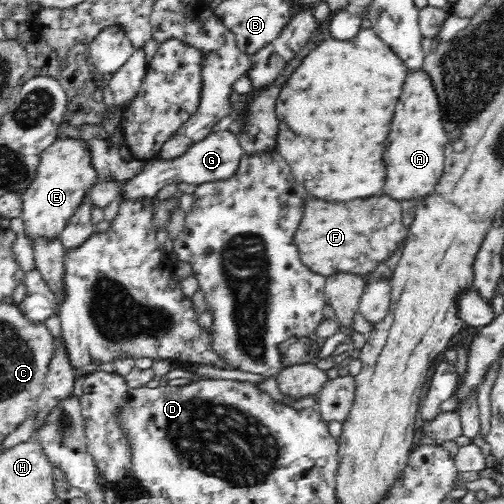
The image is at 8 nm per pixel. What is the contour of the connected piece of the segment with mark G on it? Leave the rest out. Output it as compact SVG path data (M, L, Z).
M229 129L212 132L173 161L163 161L160 158L147 159L144 170L132 180L122 184L122 202L140 202L140 200L151 199L156 196L157 192L160 192L160 189L175 181L198 186L206 182L229 180L236 173L240 158L244 153L236 135Z

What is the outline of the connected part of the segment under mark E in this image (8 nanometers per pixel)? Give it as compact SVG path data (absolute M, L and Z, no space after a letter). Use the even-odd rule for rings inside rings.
M72 132L66 138L56 139L42 152L37 170L36 180L22 194L25 235L29 241L37 237L60 238L62 228L98 182L89 144L81 138L75 138Z

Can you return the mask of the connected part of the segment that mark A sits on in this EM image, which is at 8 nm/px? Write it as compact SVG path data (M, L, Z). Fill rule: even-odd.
M423 68L416 74L409 72L382 158L386 164L384 194L400 203L403 200L420 202L432 196L443 174L446 143L446 129L432 79Z

